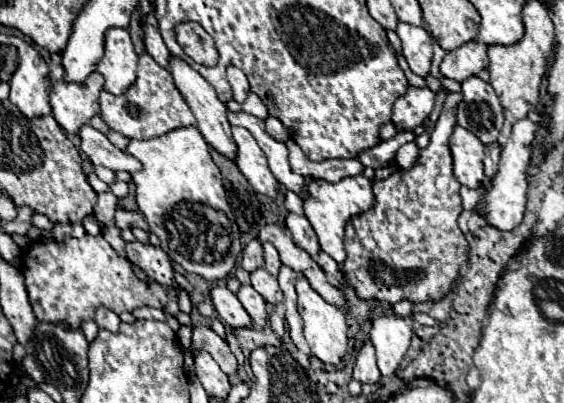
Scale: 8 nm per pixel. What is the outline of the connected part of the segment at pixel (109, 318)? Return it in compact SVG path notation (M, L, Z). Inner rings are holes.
M99 307L99 309L97 309L97 313L95 313L95 323L97 323L99 327L107 329L107 331L117 333L121 319L119 319L119 315L117 315L117 313L109 311L107 307Z

